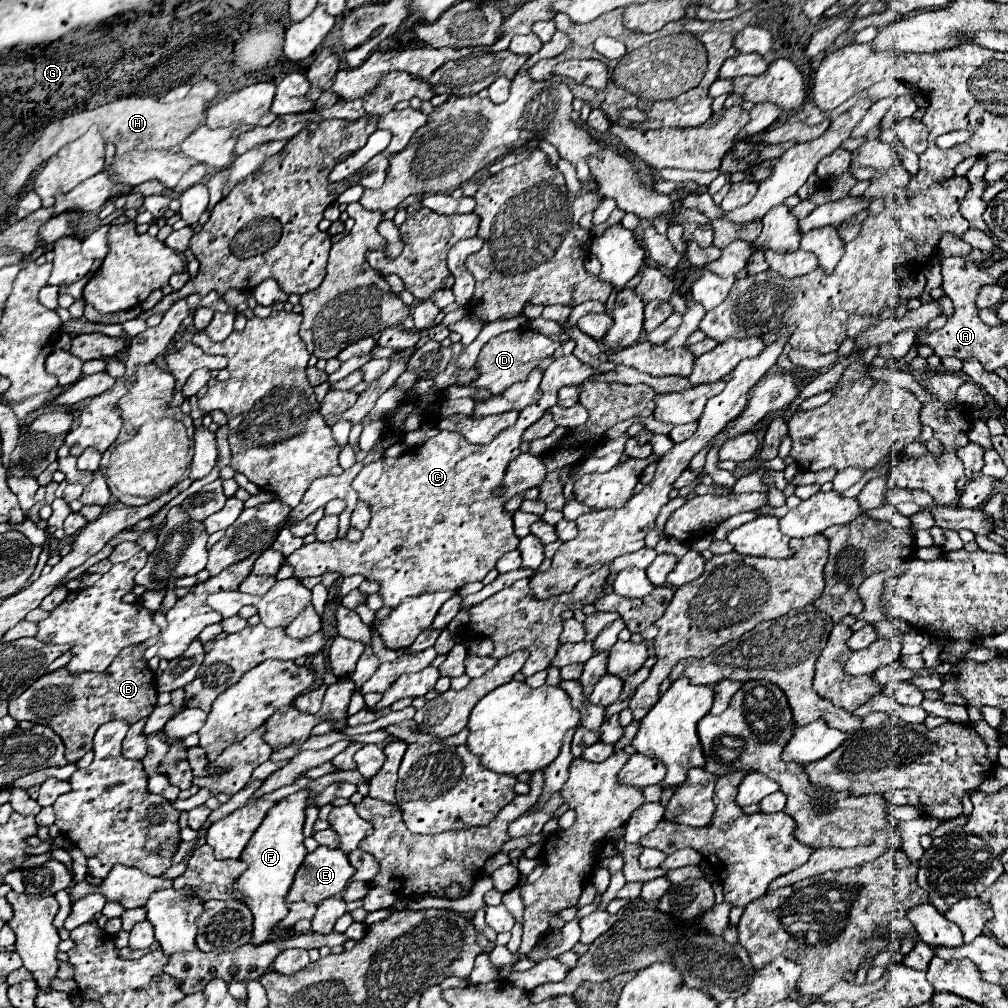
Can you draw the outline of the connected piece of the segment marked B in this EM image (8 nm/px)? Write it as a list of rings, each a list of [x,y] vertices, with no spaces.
[[[133,646],[133,648],[125,648],[115,660],[113,664],[107,668],[107,672],[83,672],[83,674],[73,674],[69,676],[69,672],[65,672],[65,668],[59,668],[51,674],[41,676],[37,682],[33,682],[19,698],[9,702],[9,714],[15,720],[31,720],[31,722],[41,722],[49,724],[63,740],[65,744],[65,756],[69,762],[77,762],[81,756],[85,756],[91,748],[93,748],[93,736],[97,732],[97,728],[109,720],[129,720],[129,724],[135,724],[137,720],[149,716],[155,708],[157,702],[157,688],[155,688],[155,674],[147,668],[147,662],[143,660],[143,646]]]

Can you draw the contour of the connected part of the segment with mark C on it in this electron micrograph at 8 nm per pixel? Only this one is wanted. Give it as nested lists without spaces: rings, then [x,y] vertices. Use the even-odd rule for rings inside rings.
[[[573,354],[563,356],[563,358],[557,358],[557,360],[545,370],[545,374],[543,374],[543,380],[541,380],[543,396],[541,396],[541,400],[535,402],[535,404],[531,404],[531,406],[525,406],[525,408],[519,412],[517,422],[515,422],[513,426],[509,426],[507,430],[501,430],[501,432],[493,438],[491,444],[485,444],[485,446],[481,446],[481,444],[471,444],[471,442],[467,442],[465,436],[459,434],[459,432],[441,430],[437,436],[429,438],[429,440],[427,440],[425,444],[421,444],[421,446],[411,448],[409,452],[405,452],[405,454],[399,456],[399,458],[385,458],[385,456],[383,456],[381,460],[377,460],[377,462],[373,462],[373,464],[367,464],[367,466],[357,474],[357,478],[353,480],[353,488],[357,490],[359,500],[367,502],[369,508],[371,508],[371,524],[367,526],[367,530],[363,530],[361,540],[359,540],[359,542],[349,542],[347,538],[337,538],[337,540],[333,540],[333,542],[313,542],[313,544],[309,544],[309,546],[299,548],[299,550],[293,552],[291,556],[287,556],[287,562],[295,568],[295,574],[293,574],[293,576],[295,576],[295,578],[307,578],[307,576],[321,576],[321,574],[325,574],[325,572],[337,572],[337,574],[341,574],[341,576],[361,574],[365,580],[371,580],[371,582],[377,582],[377,584],[379,584],[379,592],[377,592],[377,594],[383,598],[383,606],[387,606],[387,608],[397,608],[407,596],[417,596],[417,594],[421,594],[421,592],[431,592],[431,590],[459,590],[461,586],[465,586],[465,584],[469,584],[469,582],[483,580],[485,574],[495,568],[495,562],[497,562],[505,552],[515,550],[517,544],[519,544],[519,538],[517,538],[515,532],[513,532],[513,514],[505,510],[505,496],[503,496],[503,494],[497,494],[495,488],[499,488],[499,486],[503,484],[503,478],[505,478],[505,472],[507,472],[509,462],[521,454],[519,446],[521,446],[521,442],[523,442],[523,440],[521,440],[523,432],[525,432],[531,424],[535,424],[551,406],[557,404],[557,392],[559,392],[559,388],[563,388],[563,386],[579,386],[579,384],[581,384],[583,380],[587,380],[589,376],[593,376],[593,368],[587,366],[587,364],[583,364],[583,362],[579,362]]]

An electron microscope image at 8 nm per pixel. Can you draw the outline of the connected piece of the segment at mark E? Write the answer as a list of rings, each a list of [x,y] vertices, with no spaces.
[[[319,846],[315,852],[307,854],[305,862],[297,870],[293,888],[287,894],[287,902],[321,902],[329,896],[337,896],[345,890],[353,874],[355,868],[349,864],[349,858],[341,848]]]

